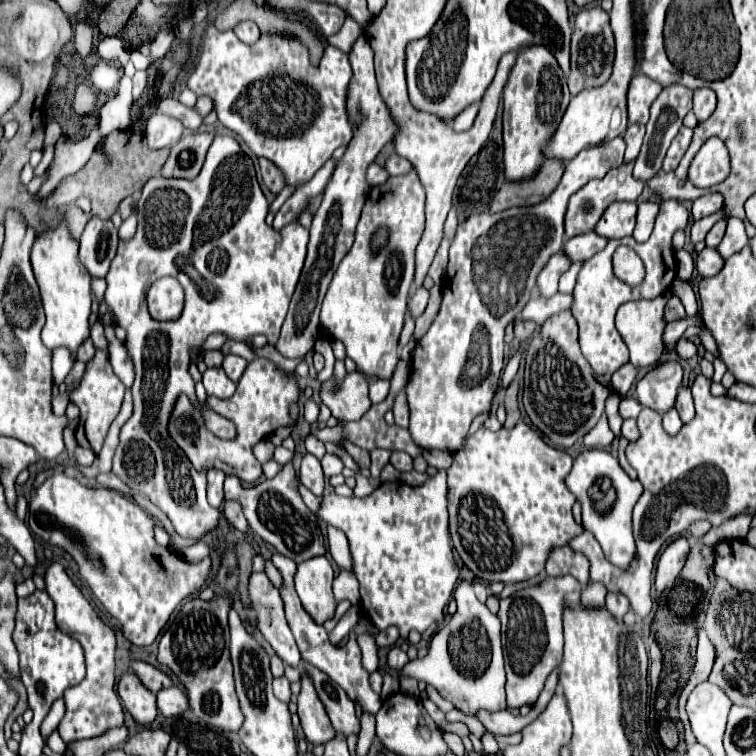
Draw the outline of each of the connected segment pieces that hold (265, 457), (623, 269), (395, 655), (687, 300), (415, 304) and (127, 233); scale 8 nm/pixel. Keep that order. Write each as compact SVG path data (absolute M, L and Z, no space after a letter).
M261 440L253 447L253 454L256 459L263 465L272 460L274 454L274 445L269 440Z
M619 246L612 258L613 271L617 278L627 285L639 285L645 277L643 261L639 255L626 246Z
M393 647L391 651L389 651L389 667L391 669L403 669L405 665L409 663L409 657L407 657L407 653L401 649L401 647Z
M675 279L673 281L673 287L671 287L673 293L677 293L685 305L685 311L689 317L695 317L699 315L699 305L697 305L697 299L695 299L695 293L691 289L691 285L687 281L681 281L681 279Z
M423 287L415 289L415 293L407 301L409 303L409 315L411 317L419 317L427 307L427 299L429 299L429 291L427 289L423 289Z
M135 211L123 221L123 225L121 225L121 229L119 229L119 237L123 237L123 239L131 239L131 235L135 233L135 229L137 229L137 215L135 215Z

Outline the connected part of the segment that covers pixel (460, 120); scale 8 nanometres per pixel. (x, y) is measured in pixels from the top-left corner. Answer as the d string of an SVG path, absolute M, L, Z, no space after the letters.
M479 103L469 105L463 113L459 113L459 115L451 121L451 127L453 127L455 131L467 131L467 129L471 129L477 113L479 113Z

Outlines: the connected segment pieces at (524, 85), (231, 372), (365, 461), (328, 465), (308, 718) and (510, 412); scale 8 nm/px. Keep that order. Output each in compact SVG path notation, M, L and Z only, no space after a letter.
M529 45L519 49L517 61L509 73L507 85L503 89L503 161L505 179L521 181L537 173L539 165L545 161L541 147L555 133L571 93L565 81L565 73L559 69L553 53L545 45Z
M227 355L225 359L223 359L223 371L227 371L227 377L231 377L231 381L239 381L239 377L243 375L243 371L245 371L245 367L247 367L247 361L243 359L243 357L239 357L239 355Z
M343 437L343 447L345 447L345 451L355 459L355 463L361 467L361 469L365 469L365 467L369 467L371 465L371 457L369 457L369 451L367 449L361 449L361 447L357 447L357 445L353 445L351 441L347 441L345 437Z
M327 453L327 455L321 459L321 465L323 465L323 471L325 471L327 477L333 477L333 475L341 473L343 467L345 467L343 461L341 461L335 453Z
M305 671L301 675L301 693L297 697L297 715L301 719L301 727L307 735L307 739L313 745L327 743L335 737L327 711L319 699L319 695L315 693L311 677L307 677Z
M513 381L507 391L505 391L505 411L507 411L507 421L503 427L513 427L519 421L519 407L517 407L517 383Z

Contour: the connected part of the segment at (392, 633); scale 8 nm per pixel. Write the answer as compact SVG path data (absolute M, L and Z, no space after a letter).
M389 627L387 631L377 633L377 645L379 647L391 647L397 641L399 641L399 629L395 629L395 627Z

